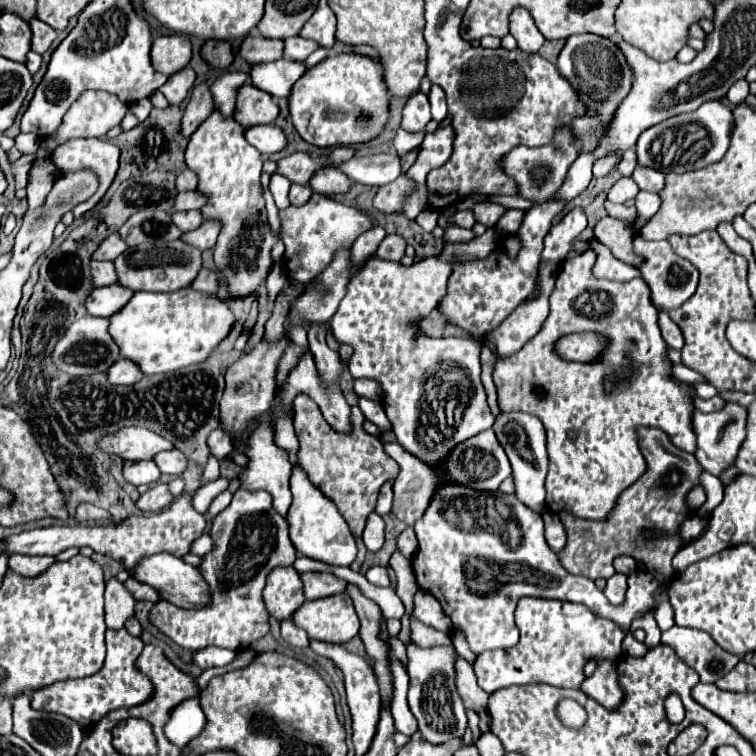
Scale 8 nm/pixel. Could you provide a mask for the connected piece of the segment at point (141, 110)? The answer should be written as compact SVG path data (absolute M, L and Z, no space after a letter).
M146 98L146 100L140 100L140 102L136 102L130 106L130 112L138 118L138 122L142 123L142 120L150 114L150 110L152 110L152 104L150 104L150 98Z

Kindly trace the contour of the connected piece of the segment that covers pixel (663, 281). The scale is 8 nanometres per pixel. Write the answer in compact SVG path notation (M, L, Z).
M658 244L658 252L654 252L652 256L646 256L646 252L638 252L638 254L644 254L644 256L638 256L638 258L642 258L642 262L636 268L638 268L640 276L646 280L646 284L650 286L654 306L660 312L670 312L674 308L680 308L680 304L684 304L696 292L698 270L688 260L676 256L672 252L670 244Z

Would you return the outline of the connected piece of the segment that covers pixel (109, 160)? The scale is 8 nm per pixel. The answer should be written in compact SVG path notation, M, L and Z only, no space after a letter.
M97 138L68 141L50 154L52 164L58 168L58 174L74 172L76 168L92 168L92 172L100 176L100 188L84 204L76 204L76 208L72 210L76 218L94 208L98 200L104 196L118 170L118 158L120 158L118 146L114 146L108 140Z

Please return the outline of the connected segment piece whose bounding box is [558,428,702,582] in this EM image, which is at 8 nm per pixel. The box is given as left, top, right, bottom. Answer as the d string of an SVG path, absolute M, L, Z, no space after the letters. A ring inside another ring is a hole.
M636 428L636 434L640 452L646 460L646 472L640 480L636 480L618 496L608 518L582 520L568 512L560 512L560 520L566 528L568 540L564 550L558 552L558 560L570 574L580 574L590 580L608 580L614 574L612 560L620 554L626 554L640 560L656 576L658 582L672 576L670 560L680 548L676 532L682 520L690 516L690 508L686 506L686 494L698 484L702 466L696 462L696 456L678 450L670 440L666 440L666 434L656 428ZM644 528L658 528L668 532L668 536L654 542L644 542L640 538L640 530Z

